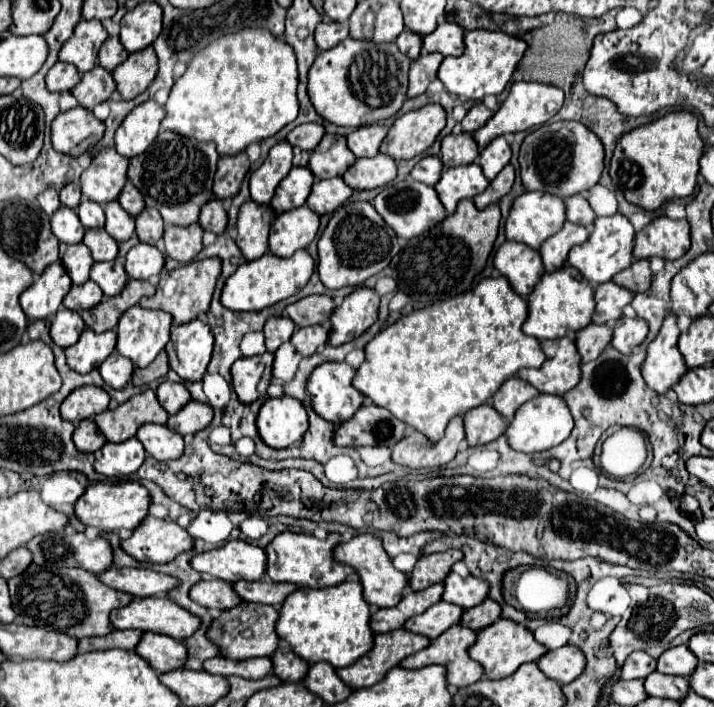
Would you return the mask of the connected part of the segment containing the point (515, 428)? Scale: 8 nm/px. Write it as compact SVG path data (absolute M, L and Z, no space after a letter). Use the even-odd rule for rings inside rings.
M539 395L515 413L515 419L509 423L505 435L507 435L509 445L515 451L541 453L541 451L547 451L547 449L563 443L571 435L571 431L573 431L573 419L571 419L571 411L569 411L565 399L555 397L555 395Z

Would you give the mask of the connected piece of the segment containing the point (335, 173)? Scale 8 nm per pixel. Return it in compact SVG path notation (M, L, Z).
M325 135L321 143L311 151L309 169L317 179L341 177L347 167L355 163L355 155L347 147L347 139L343 135Z

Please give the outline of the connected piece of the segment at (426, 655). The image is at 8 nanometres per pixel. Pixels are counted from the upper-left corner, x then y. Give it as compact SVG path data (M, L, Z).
M457 623L433 639L429 647L405 657L399 667L419 669L437 663L445 667L449 685L467 687L481 679L481 665L467 655L467 647L471 647L471 643L475 643L475 631Z

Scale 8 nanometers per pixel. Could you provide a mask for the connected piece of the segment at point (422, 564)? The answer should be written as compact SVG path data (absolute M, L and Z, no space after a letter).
M449 549L449 551L443 551L443 553L431 553L431 555L423 555L417 565L413 567L413 571L409 573L409 587L413 591L419 591L419 589L427 589L429 585L433 583L441 583L451 565L455 561L461 559L461 551L459 549Z

